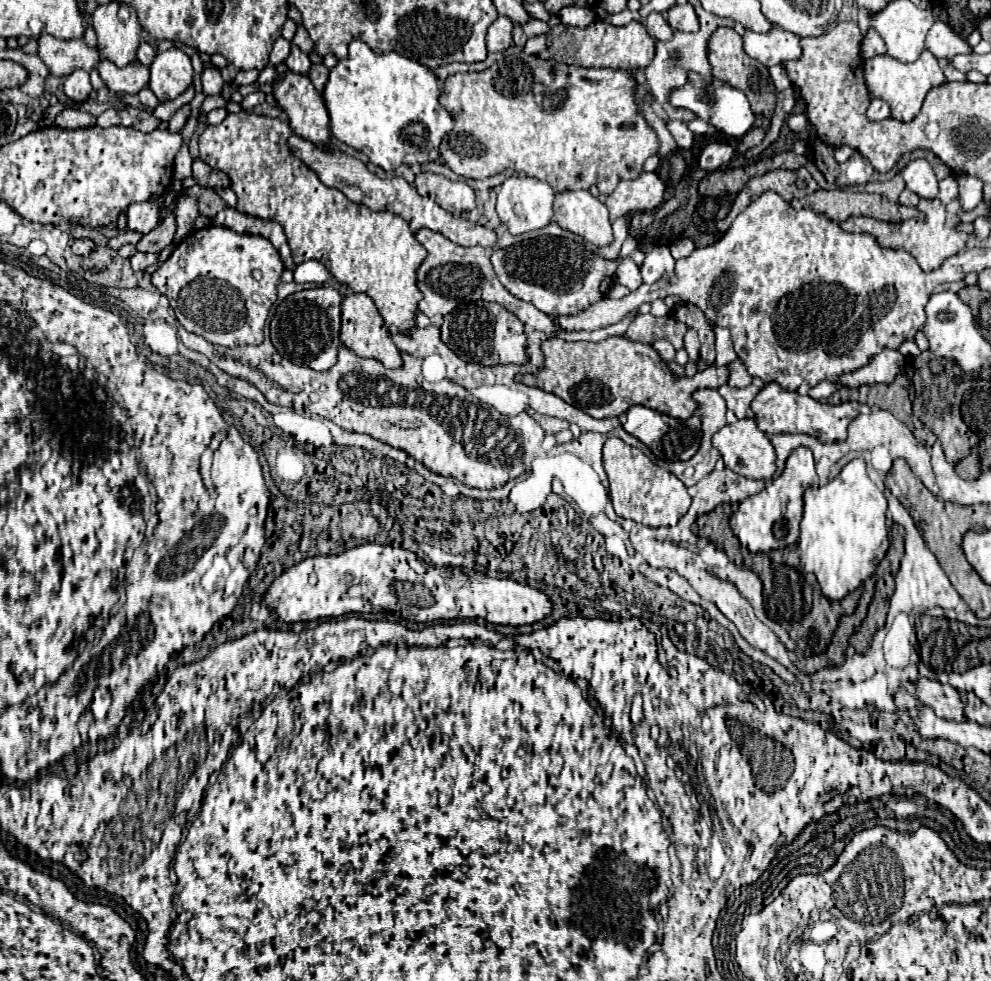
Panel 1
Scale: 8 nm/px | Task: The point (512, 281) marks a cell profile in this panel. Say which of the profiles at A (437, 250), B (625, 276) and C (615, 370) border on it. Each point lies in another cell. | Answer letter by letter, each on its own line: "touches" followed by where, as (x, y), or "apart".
A: touches (511, 293)
B: touches (617, 267)
C: apart

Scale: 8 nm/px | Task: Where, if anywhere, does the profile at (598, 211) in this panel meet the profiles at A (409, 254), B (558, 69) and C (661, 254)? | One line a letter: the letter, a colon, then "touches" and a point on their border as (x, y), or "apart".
A: apart
B: touches (572, 190)
C: apart

